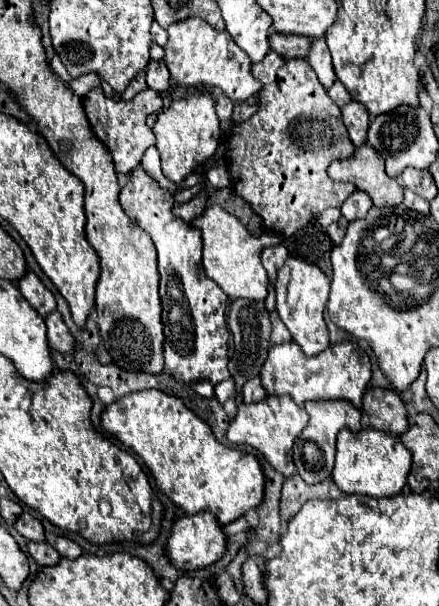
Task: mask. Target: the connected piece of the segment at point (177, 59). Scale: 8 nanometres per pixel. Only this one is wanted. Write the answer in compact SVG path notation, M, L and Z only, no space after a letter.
M189 17L189 21L179 21L167 29L169 41L165 45L165 63L171 79L183 87L211 85L219 87L231 101L247 101L259 93L259 81L251 75L251 59L235 45L227 31L213 29L207 21L199 17Z

